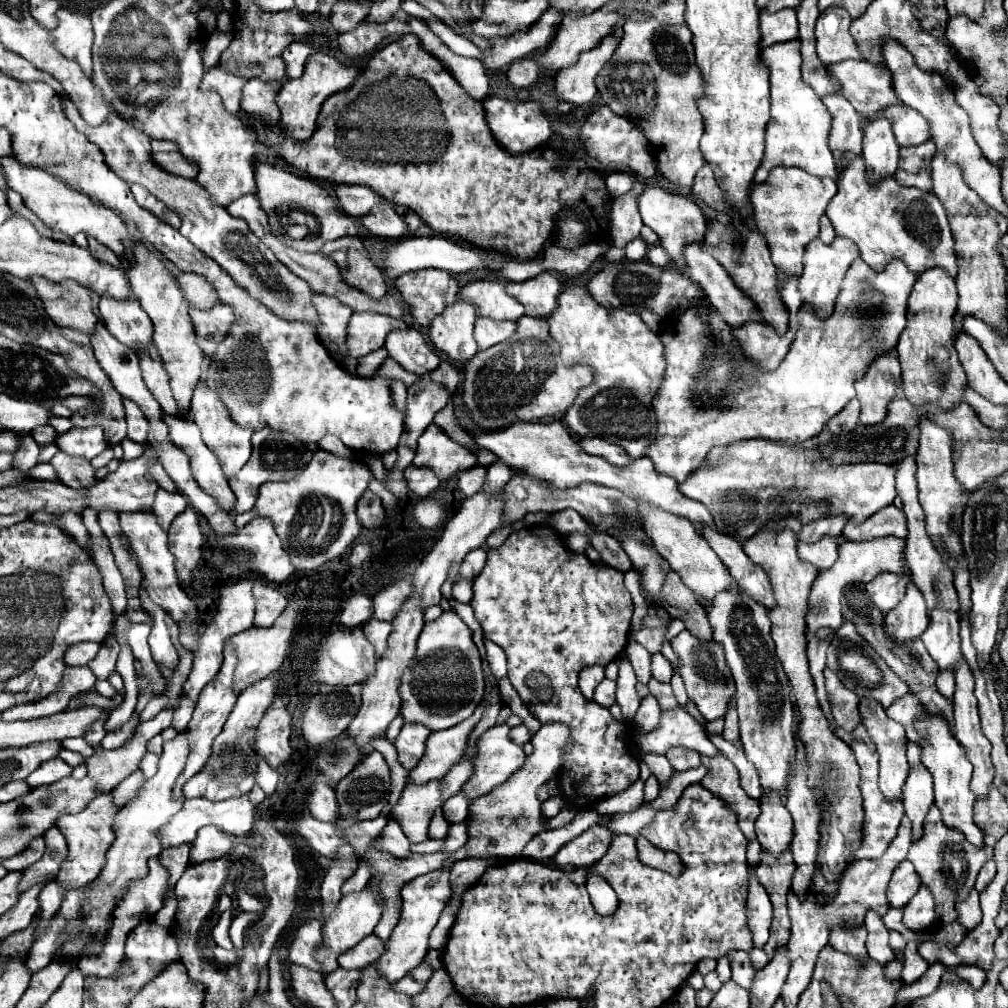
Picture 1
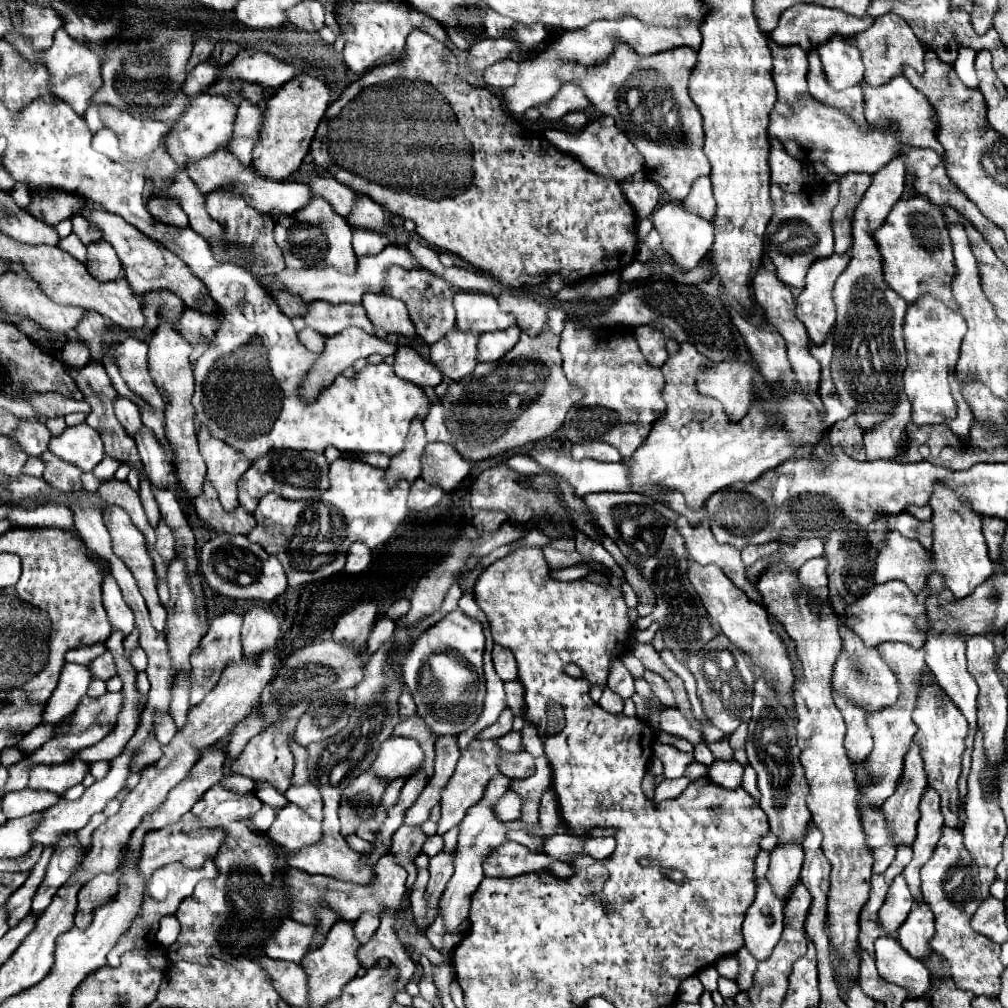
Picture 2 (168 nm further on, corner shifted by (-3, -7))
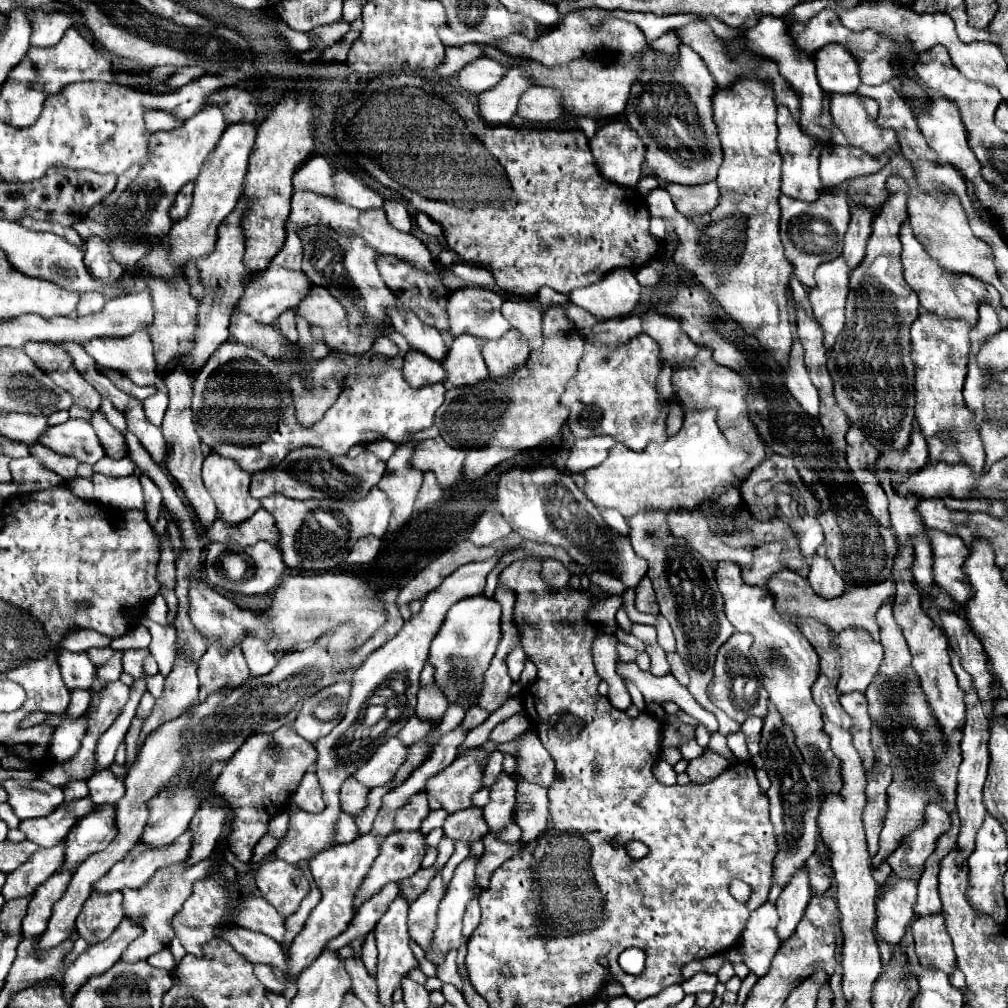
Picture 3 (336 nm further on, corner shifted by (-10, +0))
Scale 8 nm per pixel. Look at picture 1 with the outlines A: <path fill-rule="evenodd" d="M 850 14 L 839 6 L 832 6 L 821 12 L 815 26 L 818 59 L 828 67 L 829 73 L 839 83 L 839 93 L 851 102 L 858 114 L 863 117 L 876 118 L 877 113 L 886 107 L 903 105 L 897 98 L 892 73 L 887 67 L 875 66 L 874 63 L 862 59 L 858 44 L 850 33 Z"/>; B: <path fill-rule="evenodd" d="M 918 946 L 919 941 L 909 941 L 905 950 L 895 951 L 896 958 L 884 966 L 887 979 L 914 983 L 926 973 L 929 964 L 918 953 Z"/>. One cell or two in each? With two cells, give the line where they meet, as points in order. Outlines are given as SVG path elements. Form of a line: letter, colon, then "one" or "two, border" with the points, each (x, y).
A: two, border (861, 59), (849, 58), (828, 67)
B: two, border (903, 951), (903, 965), (901, 978)

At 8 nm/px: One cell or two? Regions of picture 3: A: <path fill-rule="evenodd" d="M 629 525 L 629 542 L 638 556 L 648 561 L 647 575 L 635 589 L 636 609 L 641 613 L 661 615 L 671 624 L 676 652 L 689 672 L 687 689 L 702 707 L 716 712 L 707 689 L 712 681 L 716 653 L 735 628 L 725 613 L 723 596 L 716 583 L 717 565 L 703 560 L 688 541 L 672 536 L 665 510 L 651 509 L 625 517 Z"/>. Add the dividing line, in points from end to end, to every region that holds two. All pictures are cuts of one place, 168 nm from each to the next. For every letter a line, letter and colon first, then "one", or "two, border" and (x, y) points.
A: two, border (647, 575), (656, 594), (659, 614)

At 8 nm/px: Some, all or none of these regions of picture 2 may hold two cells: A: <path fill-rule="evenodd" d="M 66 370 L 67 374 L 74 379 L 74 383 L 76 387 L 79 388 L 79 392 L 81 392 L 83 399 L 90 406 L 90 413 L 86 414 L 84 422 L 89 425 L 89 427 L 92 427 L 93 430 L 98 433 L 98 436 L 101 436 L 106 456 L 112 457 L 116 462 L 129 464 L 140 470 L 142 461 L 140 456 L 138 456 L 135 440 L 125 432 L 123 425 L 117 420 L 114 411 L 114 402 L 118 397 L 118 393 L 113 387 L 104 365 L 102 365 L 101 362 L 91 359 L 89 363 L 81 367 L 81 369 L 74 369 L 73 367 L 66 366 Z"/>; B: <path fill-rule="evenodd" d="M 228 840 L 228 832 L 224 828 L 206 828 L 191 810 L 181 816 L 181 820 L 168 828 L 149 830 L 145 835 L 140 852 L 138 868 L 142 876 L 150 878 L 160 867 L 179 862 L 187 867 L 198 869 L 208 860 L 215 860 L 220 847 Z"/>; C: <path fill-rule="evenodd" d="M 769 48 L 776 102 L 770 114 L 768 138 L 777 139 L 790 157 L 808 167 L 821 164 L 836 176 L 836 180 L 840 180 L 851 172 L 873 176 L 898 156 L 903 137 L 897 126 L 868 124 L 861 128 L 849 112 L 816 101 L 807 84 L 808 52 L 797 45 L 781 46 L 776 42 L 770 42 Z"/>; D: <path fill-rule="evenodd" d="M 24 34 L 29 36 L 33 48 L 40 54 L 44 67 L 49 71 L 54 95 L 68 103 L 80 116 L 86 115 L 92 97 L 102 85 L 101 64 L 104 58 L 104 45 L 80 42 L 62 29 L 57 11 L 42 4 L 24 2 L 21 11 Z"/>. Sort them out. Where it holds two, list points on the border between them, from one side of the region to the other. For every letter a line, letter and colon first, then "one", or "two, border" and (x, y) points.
A: one
B: one
C: one
D: two, border (61, 28), (54, 34), (50, 45), (39, 52)

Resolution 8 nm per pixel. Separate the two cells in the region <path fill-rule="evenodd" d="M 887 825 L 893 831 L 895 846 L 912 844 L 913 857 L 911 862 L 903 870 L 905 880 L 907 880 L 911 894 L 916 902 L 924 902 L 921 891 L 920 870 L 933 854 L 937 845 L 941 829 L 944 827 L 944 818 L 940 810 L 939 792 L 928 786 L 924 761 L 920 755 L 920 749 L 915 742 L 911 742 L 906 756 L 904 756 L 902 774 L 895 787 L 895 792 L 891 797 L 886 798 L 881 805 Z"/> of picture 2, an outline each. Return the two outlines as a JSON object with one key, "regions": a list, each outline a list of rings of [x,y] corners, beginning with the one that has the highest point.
{"regions":[[[[911,742],[909,750],[907,750],[906,756],[904,756],[902,774],[895,787],[895,792],[893,792],[891,797],[886,798],[885,803],[881,805],[881,812],[885,816],[889,829],[893,831],[895,846],[914,843],[917,833],[916,827],[920,819],[919,804],[927,786],[928,781],[920,749],[915,742]]],[[[926,787],[920,800],[919,810],[920,819],[912,844],[913,857],[902,874],[907,880],[911,894],[917,903],[924,902],[921,891],[921,867],[929,861],[939,840],[941,829],[944,827],[944,818],[940,810],[940,795],[935,788]]]]}

